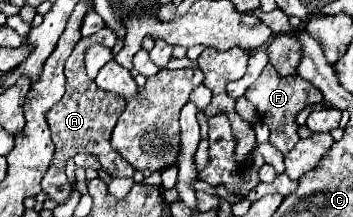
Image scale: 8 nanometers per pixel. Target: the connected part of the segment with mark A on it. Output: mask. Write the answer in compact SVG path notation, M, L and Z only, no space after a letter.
M104 28L102 32L97 32L94 36L82 38L76 44L72 56L66 60L66 94L46 114L46 122L48 122L48 128L52 132L52 142L56 144L56 152L54 152L52 164L50 164L50 168L48 168L48 172L46 172L44 180L42 180L42 190L52 200L64 200L64 198L70 196L68 194L70 184L68 184L64 168L66 168L68 158L76 156L78 152L94 154L100 160L102 170L108 172L114 178L118 178L118 176L128 178L128 176L134 174L134 168L128 162L124 162L124 158L110 146L110 132L112 132L116 120L120 118L120 114L124 112L126 100L120 98L118 94L108 94L106 90L100 90L96 86L96 82L88 78L86 68L84 68L84 52L86 52L86 48L90 48L94 44L114 46L115 42L116 34L110 32L108 28Z

